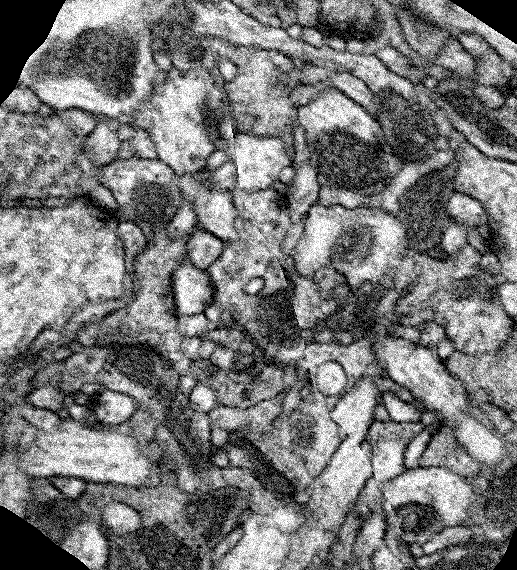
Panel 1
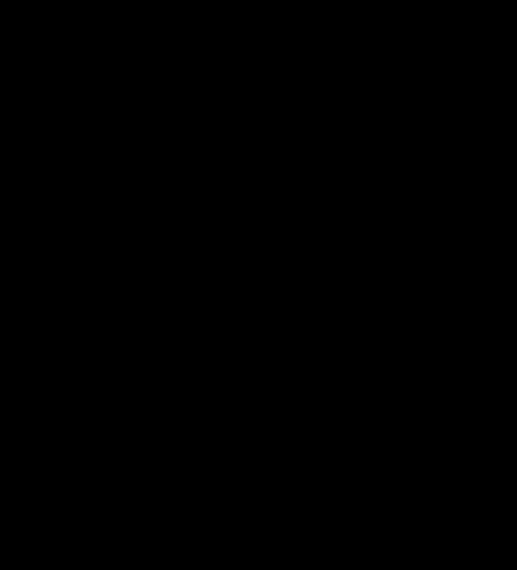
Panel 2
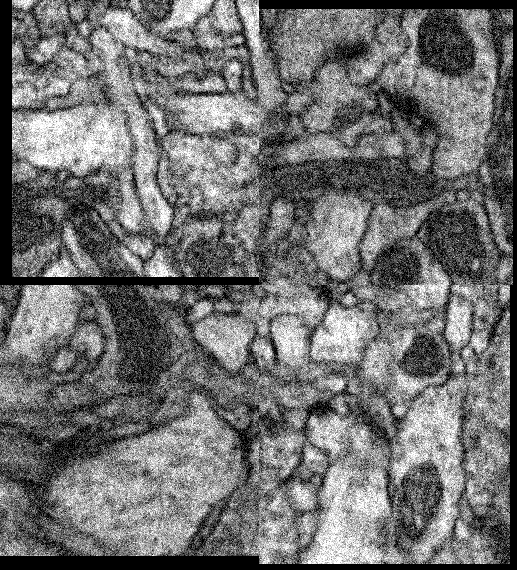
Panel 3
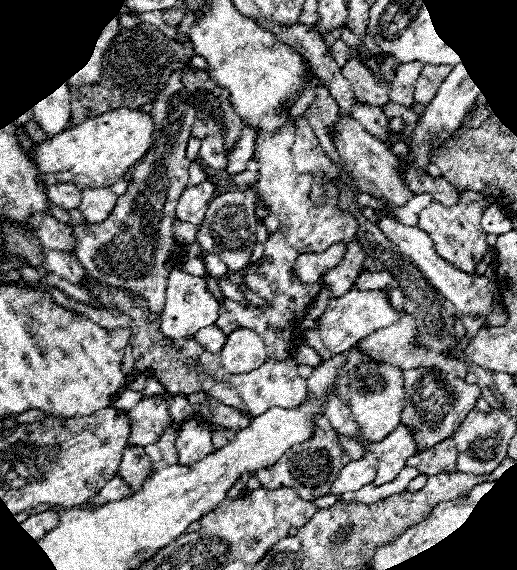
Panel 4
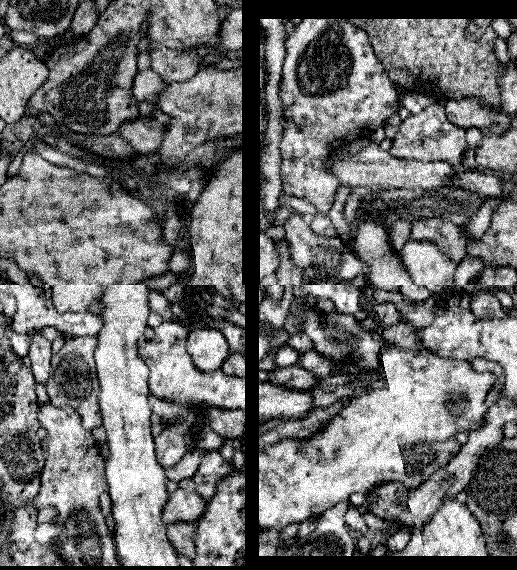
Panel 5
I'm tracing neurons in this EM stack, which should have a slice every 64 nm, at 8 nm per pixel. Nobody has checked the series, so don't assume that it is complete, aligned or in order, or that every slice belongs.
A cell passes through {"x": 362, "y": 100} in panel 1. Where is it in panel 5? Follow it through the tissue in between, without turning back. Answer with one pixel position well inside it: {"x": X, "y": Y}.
{"x": 40, "y": 355}

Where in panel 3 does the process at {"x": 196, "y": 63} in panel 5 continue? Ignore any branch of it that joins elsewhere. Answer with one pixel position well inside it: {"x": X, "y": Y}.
{"x": 63, "y": 361}

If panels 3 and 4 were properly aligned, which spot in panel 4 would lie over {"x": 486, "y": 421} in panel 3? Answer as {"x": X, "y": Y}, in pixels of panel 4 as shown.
{"x": 304, "y": 556}

